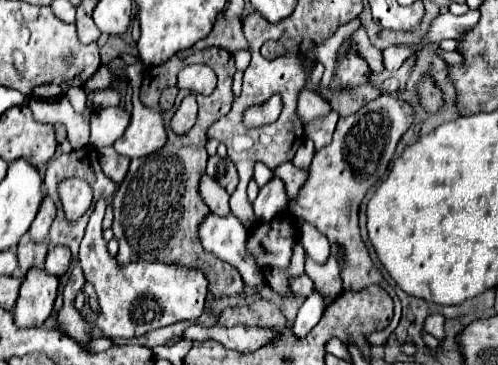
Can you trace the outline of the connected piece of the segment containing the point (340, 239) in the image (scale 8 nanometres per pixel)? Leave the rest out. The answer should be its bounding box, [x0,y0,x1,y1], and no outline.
[289,94,413,346]

